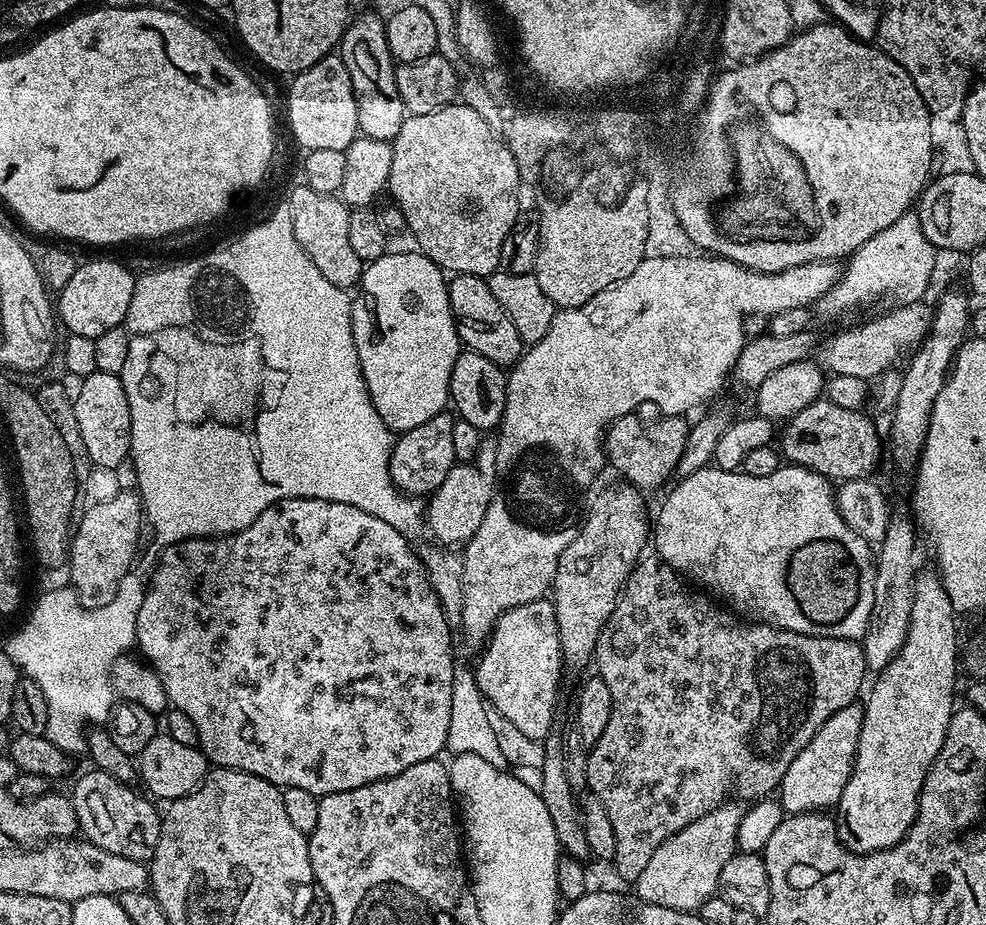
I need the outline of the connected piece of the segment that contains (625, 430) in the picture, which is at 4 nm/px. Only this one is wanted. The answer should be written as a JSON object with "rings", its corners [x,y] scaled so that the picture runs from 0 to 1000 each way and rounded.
{"rings":[[[642,448],[627,452],[615,465],[613,492],[619,506],[630,510],[632,518],[643,528],[669,528],[673,519],[681,520],[688,499],[694,493],[698,478],[699,455],[694,450],[673,450],[656,458]]]}

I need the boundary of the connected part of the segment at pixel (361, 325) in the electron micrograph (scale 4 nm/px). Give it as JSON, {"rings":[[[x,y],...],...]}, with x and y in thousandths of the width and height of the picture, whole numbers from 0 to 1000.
{"rings":[[[395,270],[376,282],[363,308],[364,315],[369,315],[369,321],[357,325],[359,374],[367,396],[367,409],[375,432],[379,435],[379,443],[383,443],[387,456],[402,469],[420,465],[420,461],[428,461],[428,456],[436,456],[440,448],[455,440],[456,404],[469,379],[450,291],[429,272],[417,271]]]}

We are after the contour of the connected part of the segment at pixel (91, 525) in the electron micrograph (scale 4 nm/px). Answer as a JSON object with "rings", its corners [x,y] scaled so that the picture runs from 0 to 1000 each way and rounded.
{"rings":[[[137,531],[122,532],[119,536],[110,536],[106,541],[98,543],[94,549],[85,554],[85,559],[80,559],[75,574],[71,581],[71,596],[67,606],[67,614],[73,617],[73,631],[75,643],[81,648],[86,657],[102,657],[116,646],[124,625],[135,617],[138,605],[138,596],[142,592],[142,574],[147,574],[146,546],[142,544],[141,535]]]}

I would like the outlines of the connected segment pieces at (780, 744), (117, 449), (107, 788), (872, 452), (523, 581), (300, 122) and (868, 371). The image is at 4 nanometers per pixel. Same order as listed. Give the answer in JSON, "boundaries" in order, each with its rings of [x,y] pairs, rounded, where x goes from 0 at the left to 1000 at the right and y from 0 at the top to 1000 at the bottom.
{"boundaries":[[[[661,599],[650,604],[640,623],[637,624],[633,639],[630,640],[629,648],[625,650],[623,664],[619,664],[604,695],[602,722],[615,737],[615,742],[619,742],[621,771],[619,781],[615,781],[615,789],[611,798],[606,798],[606,802],[599,805],[596,813],[594,841],[596,842],[596,856],[605,861],[611,871],[615,871],[615,880],[619,880],[619,890],[623,893],[623,907],[627,909],[623,937],[625,937],[626,945],[637,954],[643,954],[649,948],[651,941],[655,941],[655,936],[659,933],[663,919],[667,919],[667,915],[671,915],[675,906],[680,906],[697,891],[704,890],[709,882],[714,882],[728,870],[735,868],[739,864],[738,855],[742,852],[742,842],[745,839],[746,854],[753,862],[759,864],[759,867],[766,867],[786,857],[791,851],[791,842],[795,840],[797,832],[801,832],[801,824],[805,824],[805,819],[813,815],[813,806],[817,806],[817,802],[822,802],[822,798],[830,794],[834,781],[838,781],[842,772],[869,760],[868,751],[871,750],[872,743],[874,743],[873,748],[877,743],[876,731],[881,730],[875,695],[858,690],[809,685],[796,679],[787,679],[784,675],[760,672],[735,659],[713,639],[705,635],[697,636],[697,634],[702,635],[695,630],[686,615],[681,614],[668,601]]],[[[96,402],[80,412],[81,421],[76,421],[73,438],[75,452],[79,452],[79,465],[83,465],[83,478],[87,478],[87,491],[94,503],[101,506],[118,506],[131,496],[132,482],[132,435],[128,435],[128,422],[121,406]]],[[[92,834],[79,840],[71,855],[84,907],[103,919],[112,919],[112,923],[124,923],[124,928],[153,931],[160,915],[164,885],[163,879],[158,879],[159,870],[145,855],[137,856],[134,848],[125,848],[110,835]]],[[[839,430],[827,432],[796,457],[793,474],[789,476],[794,496],[824,507],[846,521],[883,516],[892,497],[892,471],[887,456],[876,449],[875,444],[854,441]]],[[[498,545],[489,560],[489,569],[469,592],[469,686],[479,696],[490,697],[513,659],[553,648],[570,599],[568,579],[535,575],[527,566],[519,566],[507,545]]],[[[344,58],[329,61],[308,78],[299,79],[295,86],[296,92],[292,95],[292,138],[296,142],[297,149],[305,156],[305,161],[351,163],[361,152],[365,137],[359,93],[355,89],[355,76],[351,76]]],[[[936,326],[920,328],[889,346],[882,346],[840,369],[837,366],[830,381],[830,389],[837,403],[844,406],[861,405],[862,409],[884,413],[896,402],[908,399],[913,388],[916,390],[922,382],[936,372],[945,355],[946,330],[935,329]]]]}

